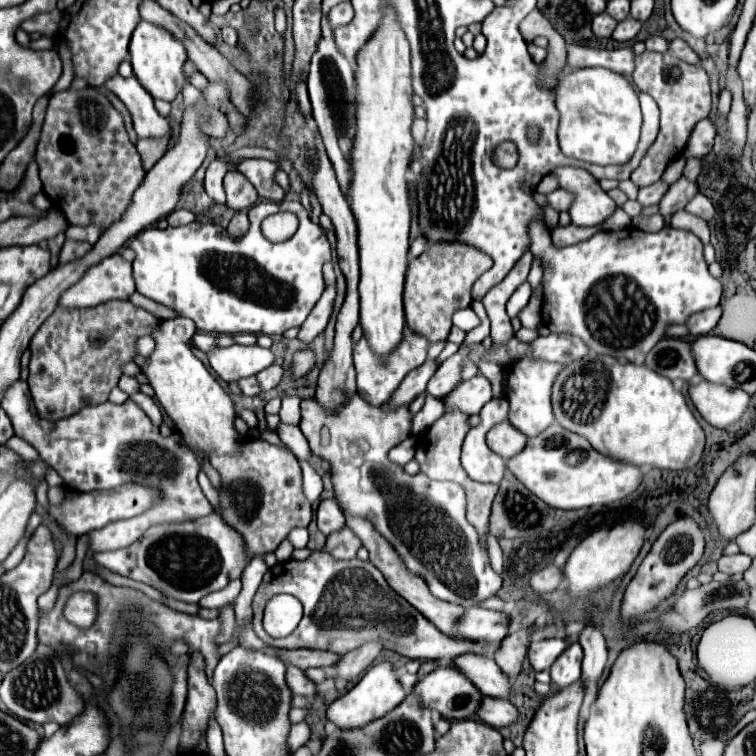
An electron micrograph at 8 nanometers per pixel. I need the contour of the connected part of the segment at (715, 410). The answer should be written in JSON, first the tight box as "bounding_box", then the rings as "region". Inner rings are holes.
{"bounding_box":[689,380,751,428],"region":[[[701,380],[689,386],[689,396],[697,412],[715,428],[735,424],[749,406],[751,396],[739,388],[727,388]]]}

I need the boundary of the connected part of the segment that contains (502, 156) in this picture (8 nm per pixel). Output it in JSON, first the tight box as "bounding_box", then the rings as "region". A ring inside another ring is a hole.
{"bounding_box":[493,142,519,168],"region":[[[511,142],[499,144],[499,148],[495,148],[495,152],[493,152],[493,160],[501,168],[513,168],[517,164],[517,158],[519,158],[517,148]]]}

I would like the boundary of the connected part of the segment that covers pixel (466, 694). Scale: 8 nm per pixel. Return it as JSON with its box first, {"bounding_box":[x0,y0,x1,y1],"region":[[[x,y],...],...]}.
{"bounding_box":[413,666,483,720],"region":[[[439,666],[413,686],[419,704],[451,720],[475,718],[483,694],[453,666]]]}

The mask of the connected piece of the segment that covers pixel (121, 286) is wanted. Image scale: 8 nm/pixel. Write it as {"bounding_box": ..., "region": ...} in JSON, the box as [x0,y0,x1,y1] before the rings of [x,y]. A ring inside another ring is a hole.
{"bounding_box":[59,254,135,308],"region":[[[113,254],[91,266],[85,276],[63,292],[59,304],[67,308],[91,308],[107,300],[129,300],[135,292],[131,262],[121,254]]]}

